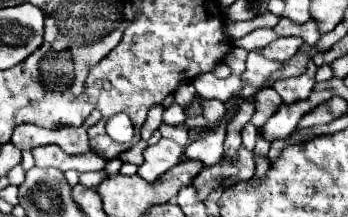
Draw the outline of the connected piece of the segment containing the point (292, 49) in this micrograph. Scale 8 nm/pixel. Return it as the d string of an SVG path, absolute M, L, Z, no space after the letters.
M290 36L290 38L278 38L278 40L274 40L266 48L262 48L260 52L264 52L264 56L268 56L268 60L286 62L286 60L290 60L298 52L300 46L302 46L302 40Z

